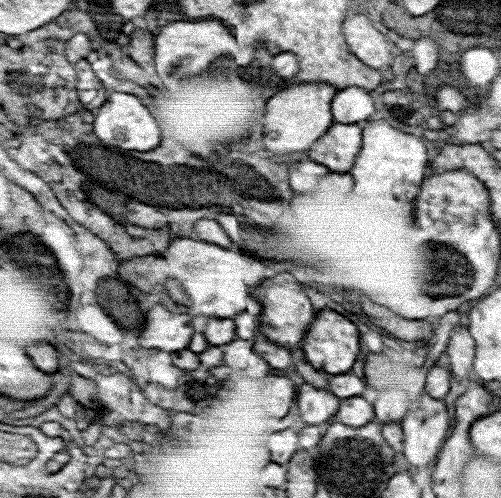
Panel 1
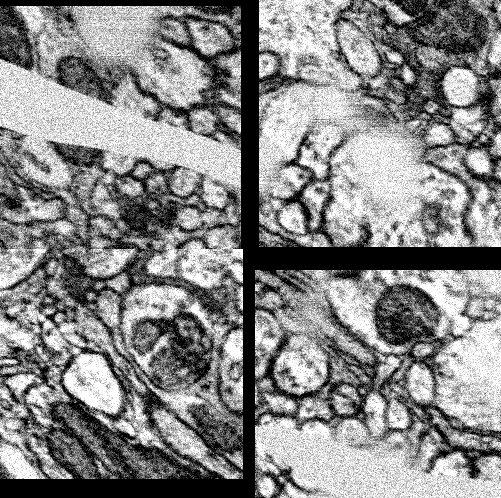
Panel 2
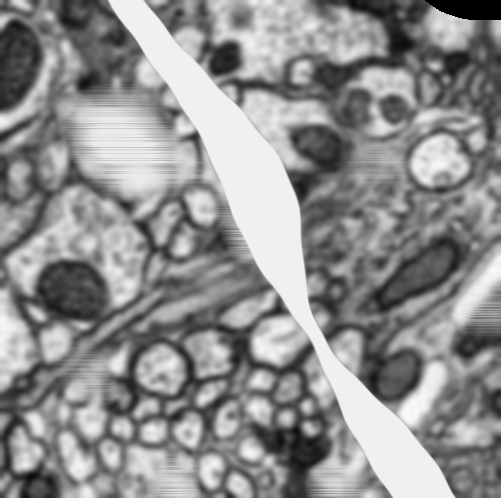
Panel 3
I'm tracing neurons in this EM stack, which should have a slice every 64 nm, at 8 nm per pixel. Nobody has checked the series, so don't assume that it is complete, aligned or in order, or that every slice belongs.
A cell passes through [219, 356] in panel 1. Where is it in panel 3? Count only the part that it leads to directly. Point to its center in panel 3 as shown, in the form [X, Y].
[287, 419]

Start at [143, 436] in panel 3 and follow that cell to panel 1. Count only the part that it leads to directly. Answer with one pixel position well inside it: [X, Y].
[355, 412]

